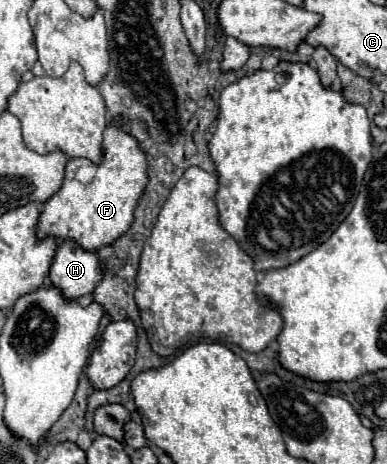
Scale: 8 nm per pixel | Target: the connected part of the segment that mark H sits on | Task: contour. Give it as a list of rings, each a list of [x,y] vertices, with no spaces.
[[[64,241],[50,267],[50,281],[56,287],[62,287],[70,299],[78,299],[86,293],[92,293],[102,281],[102,263],[96,251],[86,251],[74,241]]]

